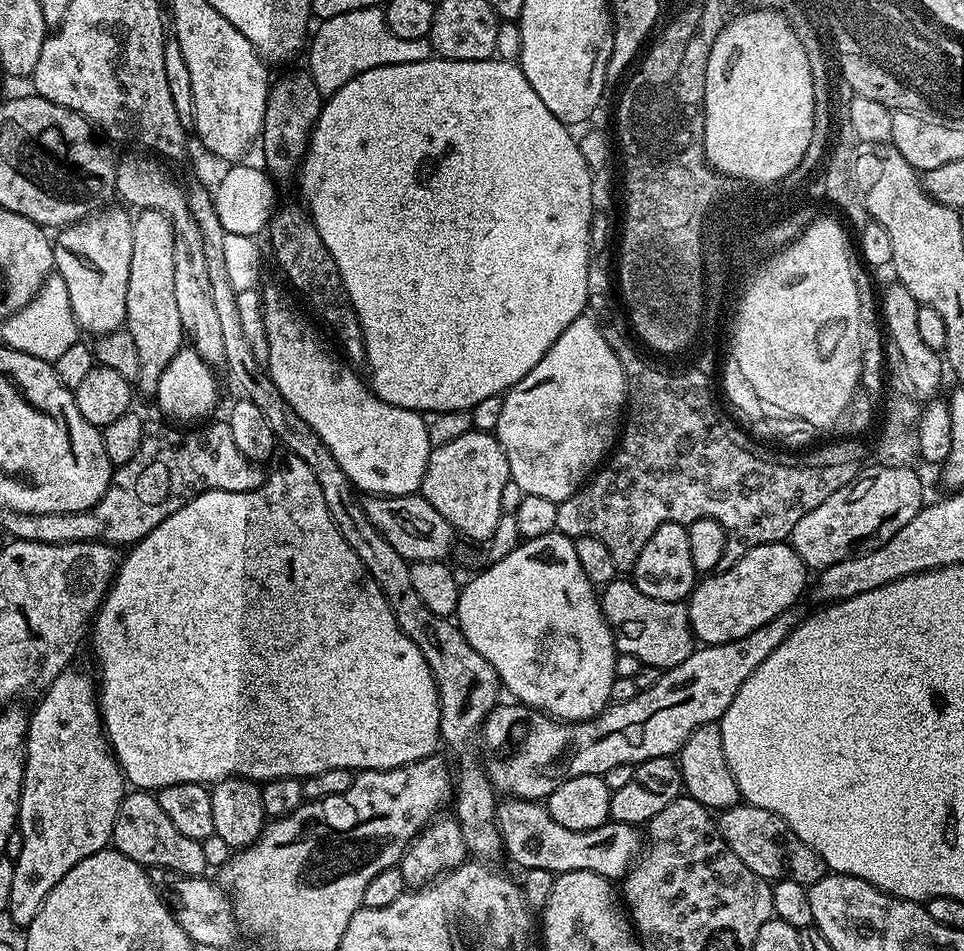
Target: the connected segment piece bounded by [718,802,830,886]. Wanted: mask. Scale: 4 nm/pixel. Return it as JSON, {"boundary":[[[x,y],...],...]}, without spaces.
{"boundary":[[[741,802],[719,813],[718,827],[726,846],[730,846],[730,850],[734,850],[734,854],[738,854],[738,858],[742,858],[742,862],[746,862],[746,866],[750,866],[750,870],[754,870],[754,874],[764,880],[789,880],[807,886],[829,875],[830,870],[824,859],[810,846],[806,846],[806,842],[802,842],[802,838],[790,830],[781,816],[770,810]]]}

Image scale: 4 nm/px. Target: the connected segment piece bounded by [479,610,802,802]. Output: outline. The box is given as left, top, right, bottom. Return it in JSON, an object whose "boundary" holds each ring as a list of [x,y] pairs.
{"boundary":[[[789,610],[770,618],[770,622],[758,626],[758,630],[750,630],[750,634],[745,634],[743,638],[734,638],[734,642],[697,647],[690,654],[690,658],[686,658],[686,662],[678,662],[678,666],[663,669],[654,686],[639,691],[624,704],[609,703],[608,707],[592,720],[565,722],[519,702],[497,703],[492,713],[484,720],[479,734],[482,741],[482,759],[493,789],[508,798],[540,802],[570,778],[604,777],[606,770],[611,770],[613,766],[635,766],[650,758],[675,757],[686,738],[690,738],[690,734],[694,734],[698,726],[717,723],[724,717],[742,682],[746,682],[746,678],[750,678],[750,674],[754,674],[754,670],[758,670],[758,666],[762,666],[762,662],[766,662],[766,658],[770,658],[774,650],[778,650],[778,646],[792,633],[801,619],[801,613]]]}

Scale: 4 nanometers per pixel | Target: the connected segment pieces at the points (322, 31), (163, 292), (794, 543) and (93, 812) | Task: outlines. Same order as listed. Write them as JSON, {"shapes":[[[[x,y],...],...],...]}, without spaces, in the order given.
{"shapes":[[[[383,7],[350,10],[315,25],[307,45],[306,71],[324,98],[333,96],[350,78],[378,66],[402,66],[410,62],[426,62],[433,59],[432,43],[427,38],[398,38],[390,26],[386,26]]],[[[143,209],[135,213],[132,233],[134,254],[130,254],[130,286],[126,286],[126,331],[134,338],[134,346],[138,346],[138,388],[152,394],[158,386],[158,378],[162,378],[162,370],[166,370],[175,356],[181,355],[180,343],[184,344],[186,340],[174,299],[174,230],[166,214],[158,209]]],[[[873,463],[865,467],[860,475],[855,476],[846,486],[834,490],[834,494],[830,494],[830,498],[826,498],[822,506],[814,506],[814,510],[798,518],[798,526],[794,526],[790,543],[798,558],[802,558],[805,568],[819,570],[834,562],[842,562],[847,556],[855,556],[856,553],[879,545],[894,534],[898,534],[898,530],[902,530],[902,526],[909,524],[926,504],[924,484],[920,481],[916,470],[912,466],[903,468]]],[[[70,666],[65,672],[58,674],[58,678],[54,678],[52,685],[44,689],[39,700],[40,705],[34,710],[31,709],[28,718],[28,738],[24,746],[24,785],[20,791],[20,815],[18,817],[18,830],[22,834],[22,854],[18,854],[18,858],[14,861],[14,883],[10,889],[10,902],[6,913],[7,919],[12,919],[20,926],[27,926],[30,923],[34,914],[38,914],[38,910],[50,894],[50,890],[54,890],[54,886],[58,886],[58,882],[62,882],[62,878],[66,874],[70,874],[70,870],[74,870],[74,866],[78,866],[78,862],[82,862],[82,858],[90,858],[90,854],[101,852],[102,849],[109,847],[114,830],[114,818],[118,814],[118,806],[126,794],[124,774],[120,770],[119,762],[112,754],[112,747],[108,745],[107,736],[104,735],[104,721],[100,719],[98,688],[93,677],[91,680],[86,673],[79,672],[76,666]]]]}

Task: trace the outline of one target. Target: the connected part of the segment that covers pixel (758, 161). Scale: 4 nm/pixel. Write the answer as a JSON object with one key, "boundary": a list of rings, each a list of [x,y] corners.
{"boundary":[[[760,12],[760,16],[744,16],[744,20],[736,20],[720,40],[716,40],[716,52],[712,52],[712,64],[708,64],[708,156],[720,164],[720,168],[728,168],[728,172],[736,172],[736,180],[747,182],[752,186],[779,185],[791,172],[800,167],[806,154],[806,146],[810,146],[810,134],[814,130],[814,82],[812,81],[811,62],[800,52],[800,44],[796,36],[792,36],[789,24],[784,24],[781,16],[768,16],[768,12]]]}

